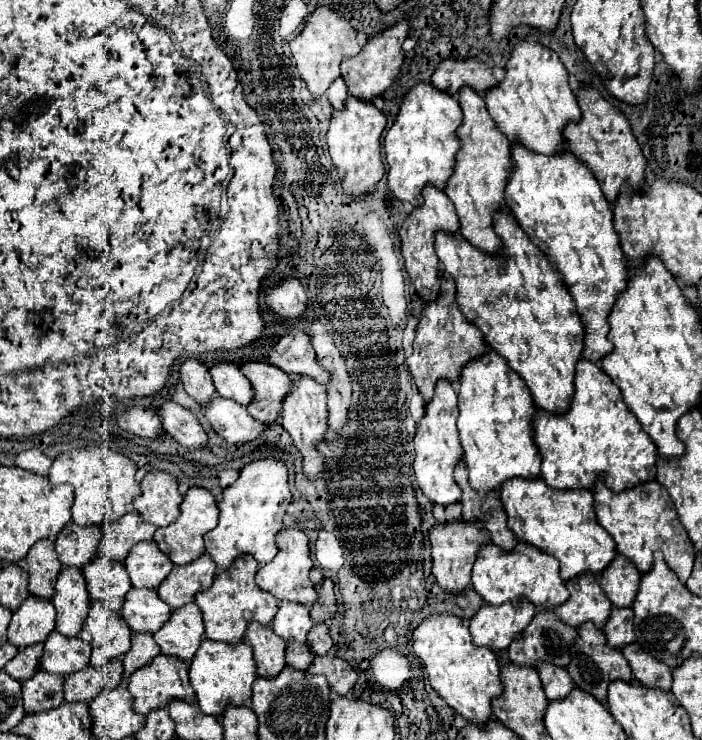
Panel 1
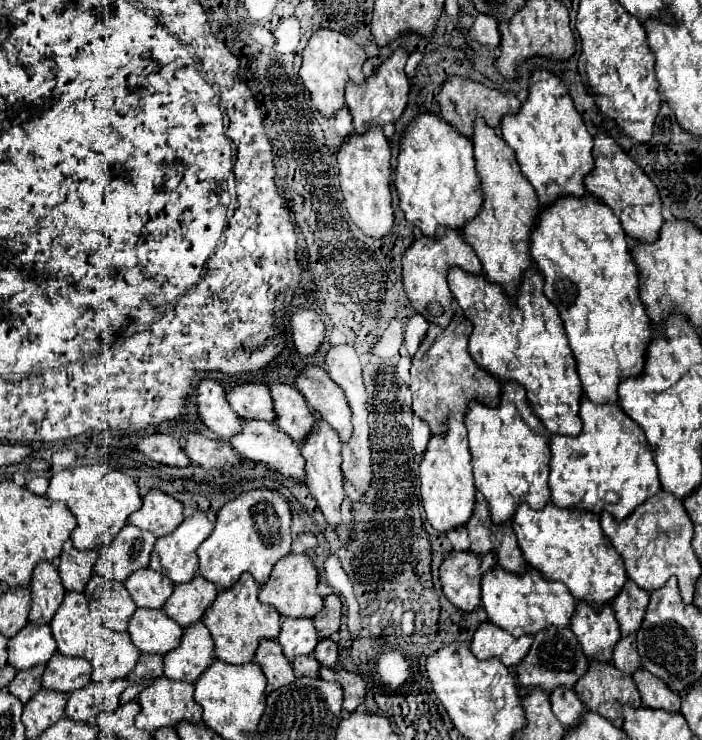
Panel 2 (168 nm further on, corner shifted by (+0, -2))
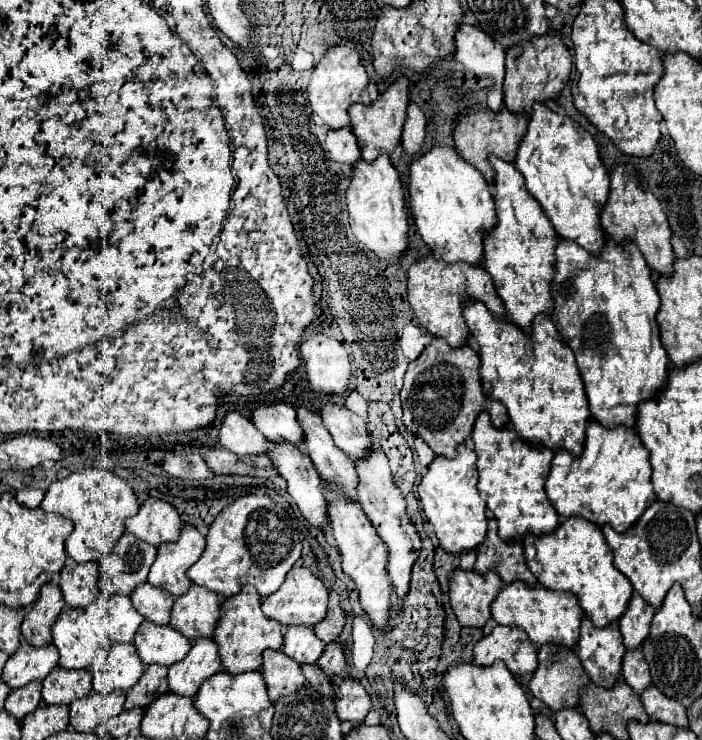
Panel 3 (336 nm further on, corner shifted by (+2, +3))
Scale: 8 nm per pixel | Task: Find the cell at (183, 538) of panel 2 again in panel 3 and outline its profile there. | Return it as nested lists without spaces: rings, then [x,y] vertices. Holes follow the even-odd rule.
[[[186,525],[176,543],[158,547],[158,557],[150,569],[148,583],[158,589],[166,589],[172,597],[180,597],[192,585],[186,571],[202,557],[204,547],[204,537],[196,531],[196,527]]]

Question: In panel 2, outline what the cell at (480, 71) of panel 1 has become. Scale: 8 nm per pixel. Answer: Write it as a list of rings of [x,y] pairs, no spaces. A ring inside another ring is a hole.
[[[448,76],[444,80],[442,90],[438,94],[438,104],[440,104],[440,116],[468,138],[472,138],[472,124],[474,124],[476,110],[478,110],[480,116],[484,116],[484,120],[490,126],[496,128],[498,122],[500,122],[500,114],[508,114],[508,112],[514,112],[514,110],[520,108],[520,100],[516,98],[514,92],[488,88],[488,86],[484,86],[484,84],[476,82],[476,80],[462,78],[462,76]]]

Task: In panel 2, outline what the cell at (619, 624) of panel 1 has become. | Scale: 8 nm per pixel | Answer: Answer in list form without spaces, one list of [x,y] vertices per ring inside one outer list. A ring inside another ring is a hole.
[[[634,634],[622,636],[616,642],[616,648],[612,652],[612,662],[618,670],[624,670],[626,674],[632,674],[636,668],[640,668],[640,656],[636,652],[636,638]]]

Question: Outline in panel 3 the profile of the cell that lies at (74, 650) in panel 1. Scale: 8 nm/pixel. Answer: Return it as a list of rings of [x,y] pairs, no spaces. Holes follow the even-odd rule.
[[[56,667],[54,673],[50,673],[50,677],[46,677],[46,681],[42,681],[42,701],[46,705],[70,705],[76,699],[88,697],[90,691],[92,691],[92,675],[86,669],[70,673],[66,669]]]

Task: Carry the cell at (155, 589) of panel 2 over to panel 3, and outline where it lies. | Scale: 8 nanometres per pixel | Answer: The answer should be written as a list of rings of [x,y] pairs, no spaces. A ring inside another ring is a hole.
[[[146,583],[134,589],[130,595],[134,609],[144,615],[146,621],[156,625],[168,625],[170,623],[170,611],[174,605],[174,597],[166,593],[164,589],[154,589],[154,585]]]

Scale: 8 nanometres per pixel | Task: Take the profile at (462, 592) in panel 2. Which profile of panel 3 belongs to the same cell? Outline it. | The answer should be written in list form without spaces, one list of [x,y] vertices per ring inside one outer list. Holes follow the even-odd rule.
[[[454,571],[450,575],[450,605],[460,621],[462,627],[484,627],[490,619],[490,605],[496,599],[498,591],[502,589],[500,577],[496,577],[492,571],[488,571],[484,577],[476,571]]]

